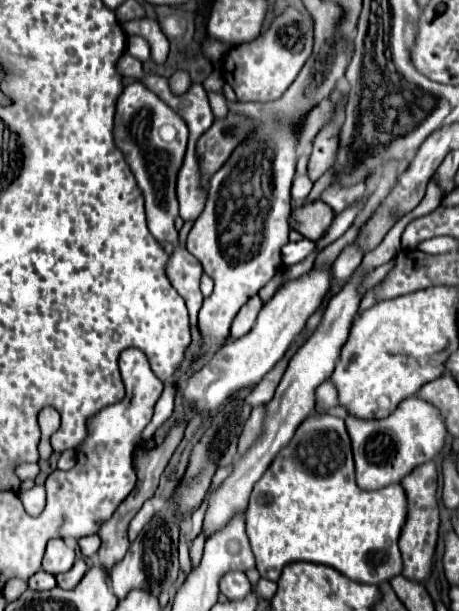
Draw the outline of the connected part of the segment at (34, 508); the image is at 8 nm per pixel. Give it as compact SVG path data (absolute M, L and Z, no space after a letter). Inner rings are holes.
M34 485L32 489L26 489L20 493L20 499L24 503L24 509L30 515L40 515L44 505L46 505L46 493L44 493L44 485Z

